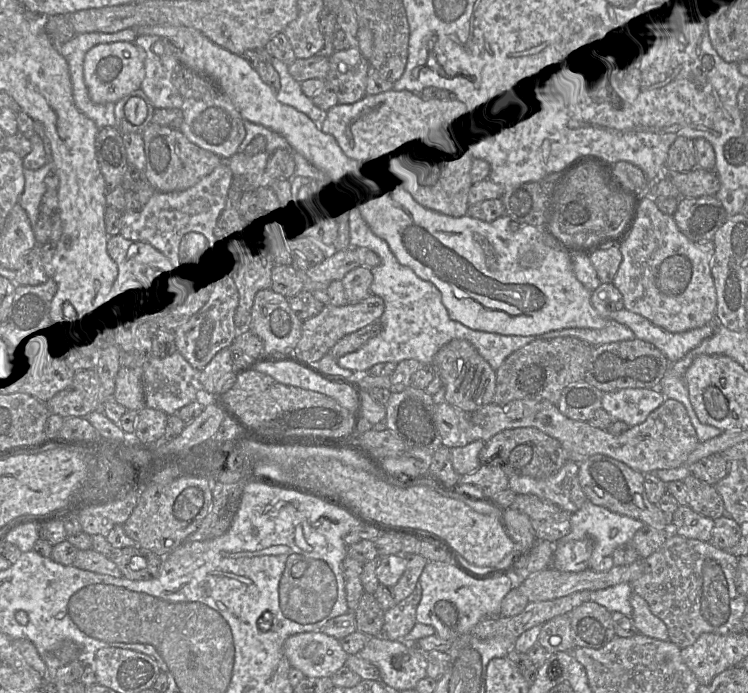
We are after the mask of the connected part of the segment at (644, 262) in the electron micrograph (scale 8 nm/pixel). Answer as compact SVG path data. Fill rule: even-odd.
M642 195L633 229L619 247L622 262L613 285L623 296L624 308L671 333L701 328L716 321L717 294L712 275L712 259L715 252L713 240L690 240L679 230L672 215L659 210L653 197Z

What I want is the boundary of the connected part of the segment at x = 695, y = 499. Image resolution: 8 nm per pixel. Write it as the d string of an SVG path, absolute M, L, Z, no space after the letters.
M692 474L683 482L686 485L689 496L688 506L695 512L713 520L726 514L723 500L715 485L709 485Z

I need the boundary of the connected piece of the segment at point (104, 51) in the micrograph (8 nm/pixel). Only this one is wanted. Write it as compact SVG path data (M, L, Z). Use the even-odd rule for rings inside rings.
M134 42L100 44L85 55L84 82L91 101L96 104L116 103L124 96L140 89L144 78L144 52Z

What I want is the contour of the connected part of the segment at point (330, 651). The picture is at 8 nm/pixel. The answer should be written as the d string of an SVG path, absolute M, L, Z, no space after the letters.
M322 631L292 635L284 642L284 655L291 667L299 669L305 677L332 677L348 659L338 639Z

